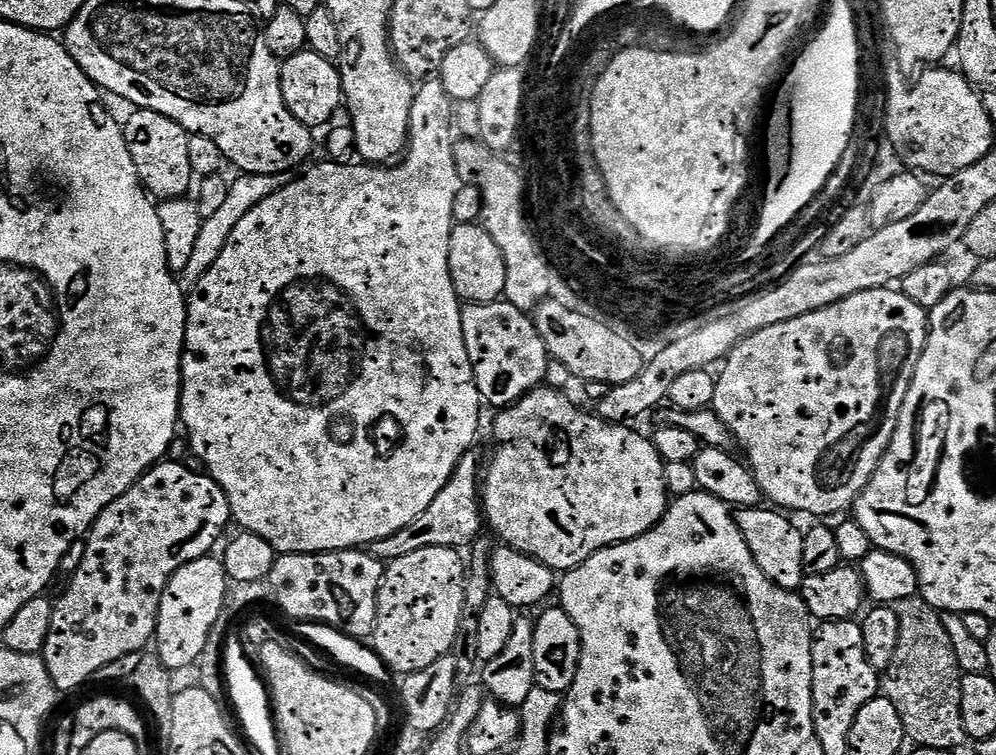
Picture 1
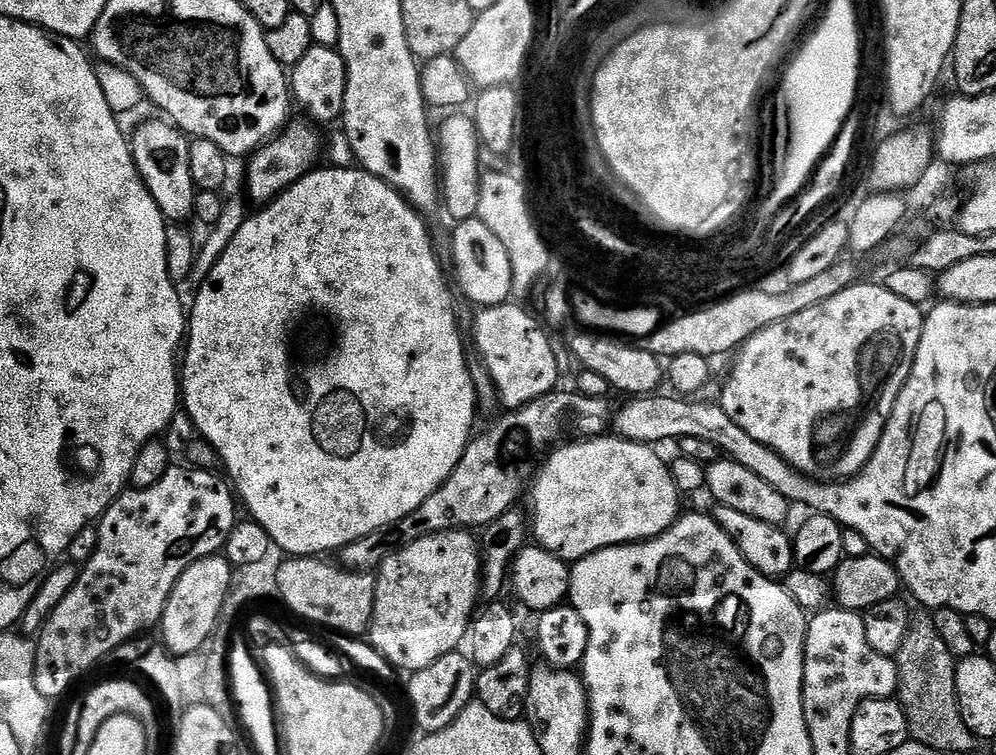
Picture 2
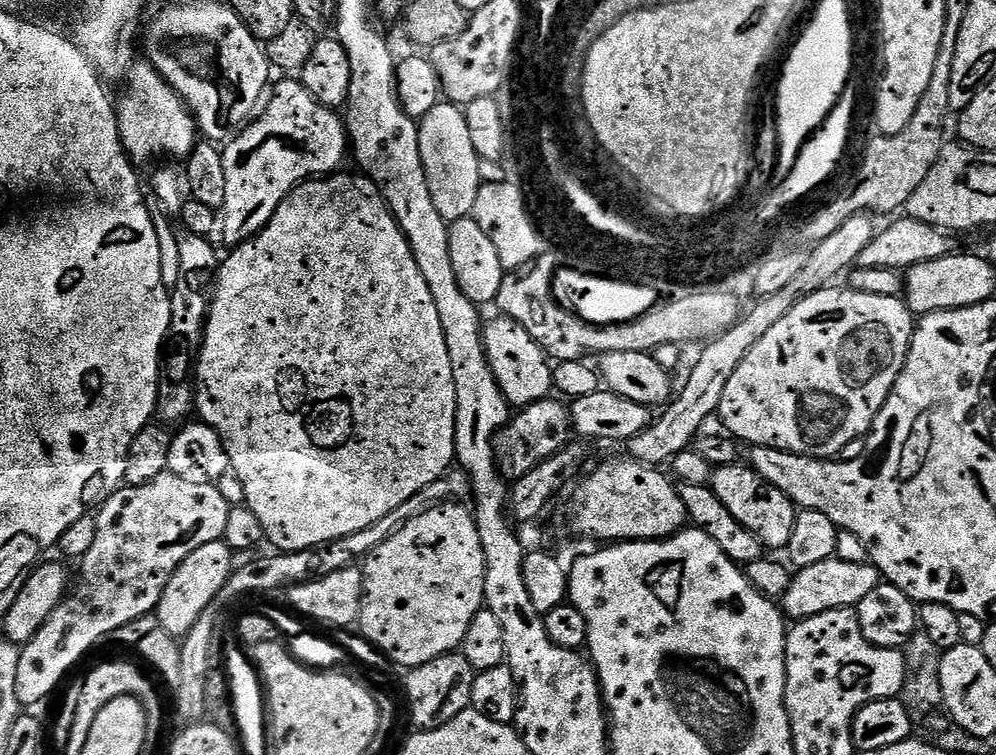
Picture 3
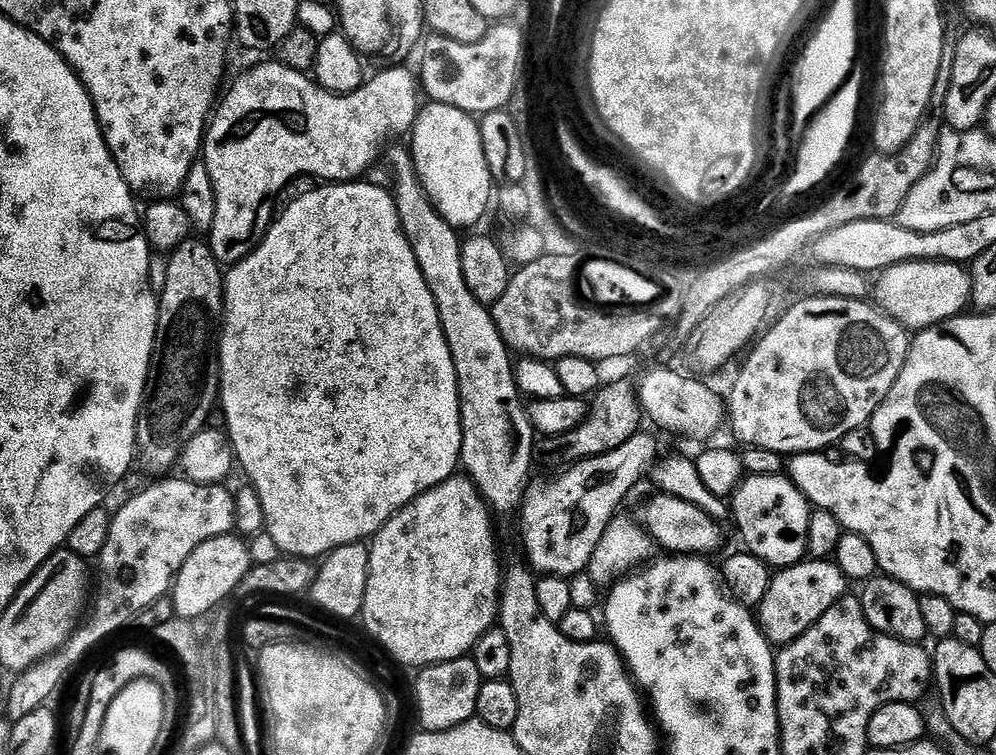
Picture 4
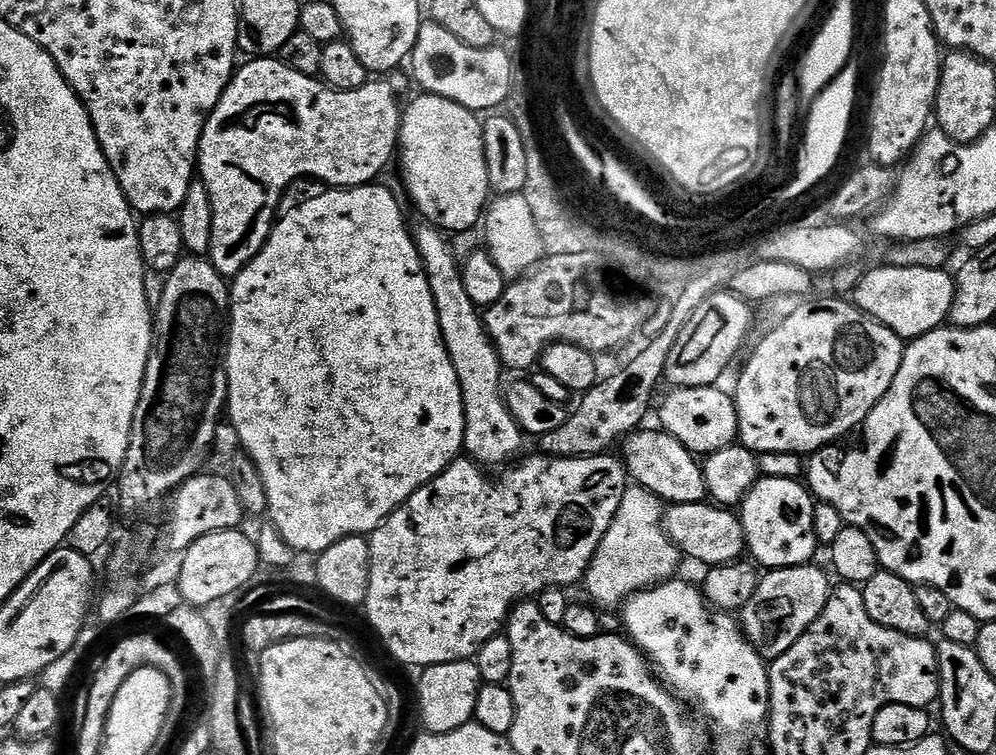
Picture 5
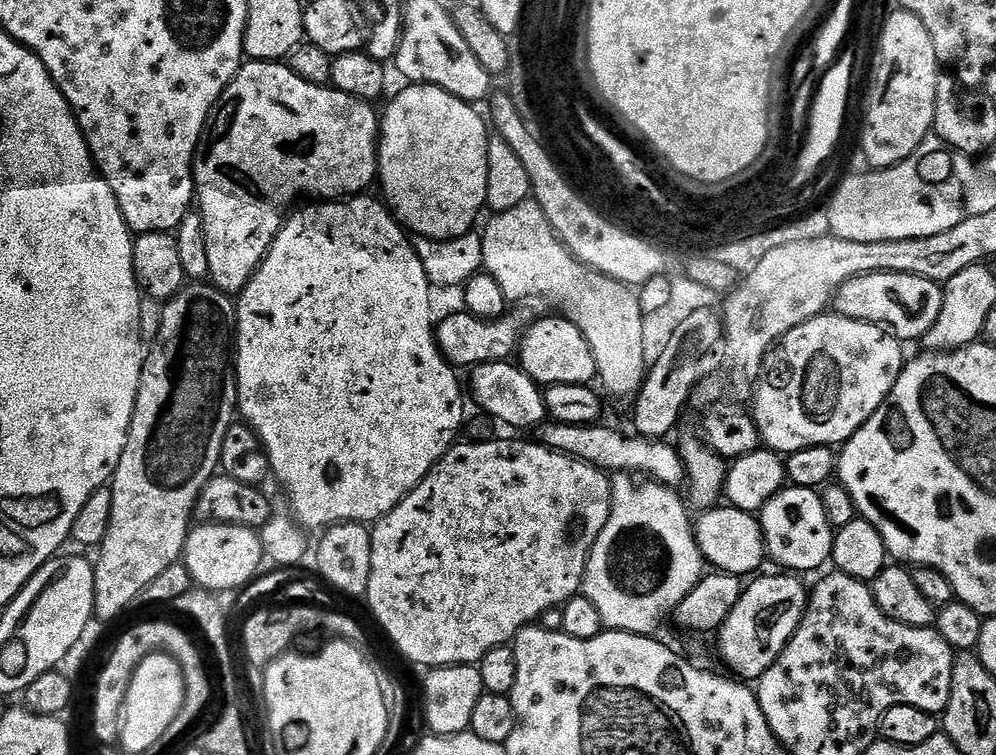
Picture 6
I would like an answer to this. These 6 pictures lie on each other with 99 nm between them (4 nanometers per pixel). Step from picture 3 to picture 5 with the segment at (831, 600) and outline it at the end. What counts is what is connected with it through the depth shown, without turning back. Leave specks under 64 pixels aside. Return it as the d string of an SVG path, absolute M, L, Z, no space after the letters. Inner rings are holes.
M815 563L793 568L773 568L759 577L754 596L746 602L738 619L744 629L744 637L766 662L786 654L804 631L816 621L832 595L833 585L828 584L829 573L816 568Z

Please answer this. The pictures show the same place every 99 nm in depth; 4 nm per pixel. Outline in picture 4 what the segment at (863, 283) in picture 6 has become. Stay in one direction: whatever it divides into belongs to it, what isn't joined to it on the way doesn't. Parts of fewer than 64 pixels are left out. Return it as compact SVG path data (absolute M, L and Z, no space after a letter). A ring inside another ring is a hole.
M910 260L879 273L874 300L905 329L919 330L961 315L972 299L972 278L967 267L940 260Z

